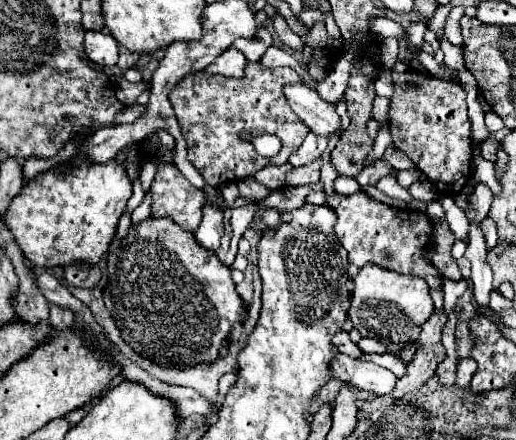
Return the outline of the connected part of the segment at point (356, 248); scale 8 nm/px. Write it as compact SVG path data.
M355 192L347 198L341 198L337 194L327 196L327 206L337 212L335 234L343 248L349 252L349 264L363 268L365 264L375 262L401 274L421 276L431 288L443 290L443 274L431 264L429 258L425 258L425 246L433 232L433 226L425 212L411 208L393 208L379 200L373 200L365 192Z

